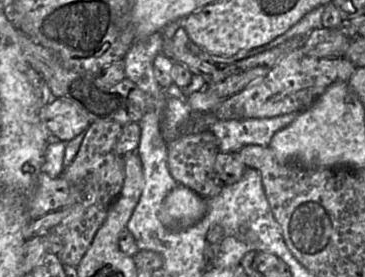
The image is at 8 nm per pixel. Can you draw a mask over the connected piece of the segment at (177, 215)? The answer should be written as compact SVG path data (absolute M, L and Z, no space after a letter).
M178 184L162 202L158 217L169 230L177 232L199 222L207 212L207 199Z

